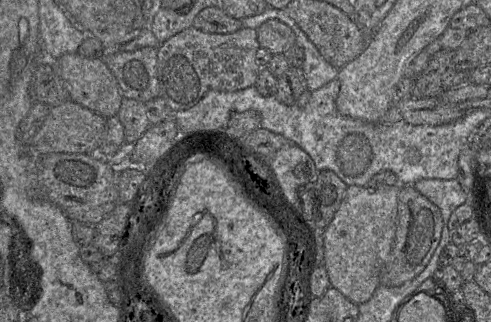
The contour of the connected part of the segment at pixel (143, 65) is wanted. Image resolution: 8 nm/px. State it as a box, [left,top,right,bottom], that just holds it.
[101,26,261,113]

